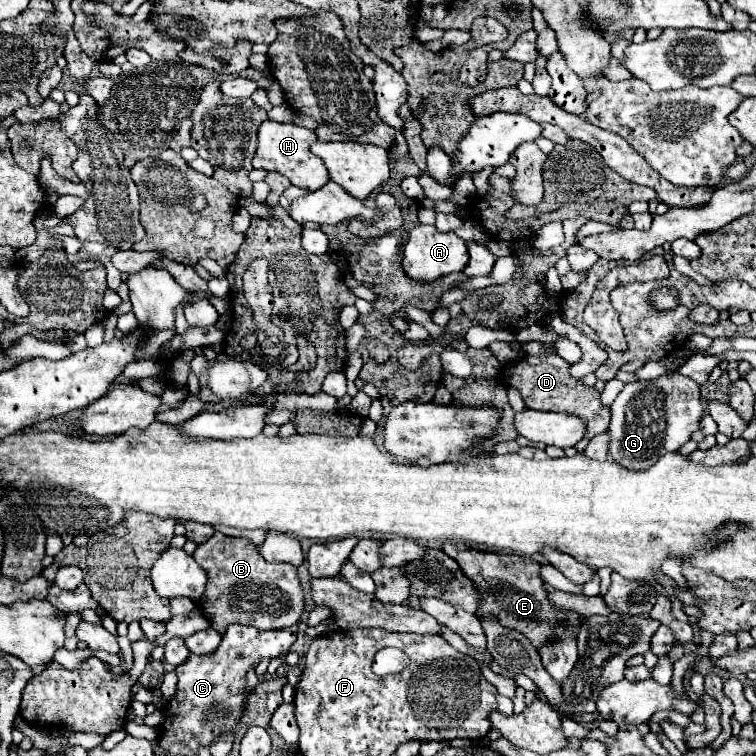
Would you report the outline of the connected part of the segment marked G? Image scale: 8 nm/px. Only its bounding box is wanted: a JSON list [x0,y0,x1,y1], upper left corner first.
[609,372,703,468]

